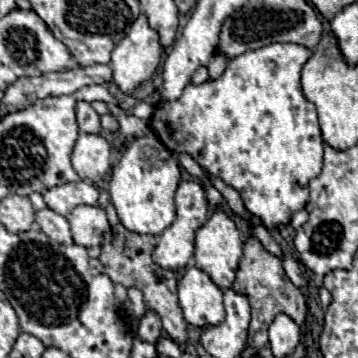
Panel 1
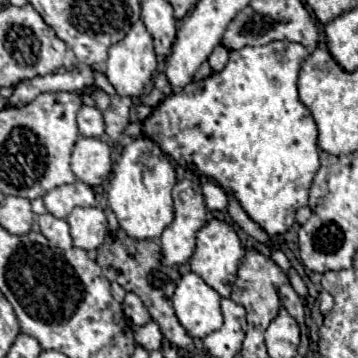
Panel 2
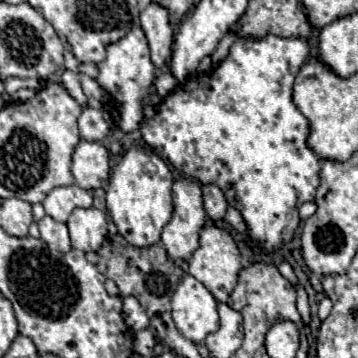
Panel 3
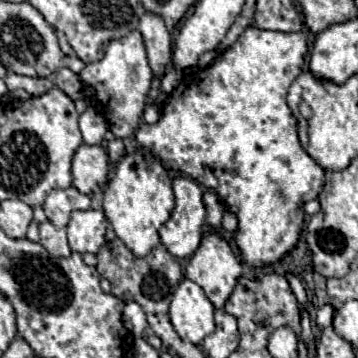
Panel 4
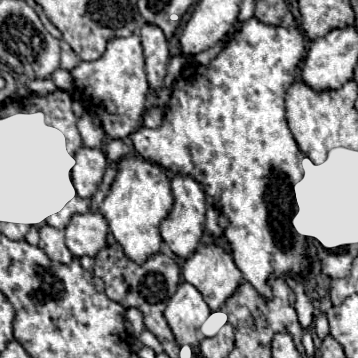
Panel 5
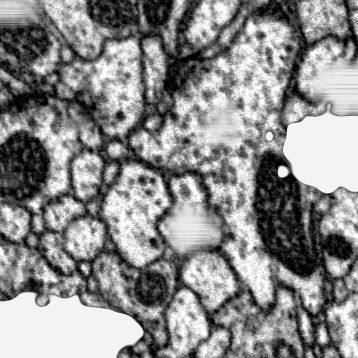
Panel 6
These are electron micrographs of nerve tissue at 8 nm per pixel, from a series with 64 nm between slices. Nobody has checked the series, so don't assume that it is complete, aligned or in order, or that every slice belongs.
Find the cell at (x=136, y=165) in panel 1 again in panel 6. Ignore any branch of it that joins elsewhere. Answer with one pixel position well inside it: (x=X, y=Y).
(x=131, y=208)

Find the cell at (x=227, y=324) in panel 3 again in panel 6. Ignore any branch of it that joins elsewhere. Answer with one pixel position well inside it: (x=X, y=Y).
(x=211, y=351)

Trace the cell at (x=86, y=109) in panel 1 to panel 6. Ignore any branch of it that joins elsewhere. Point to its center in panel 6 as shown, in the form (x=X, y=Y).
(x=91, y=136)

